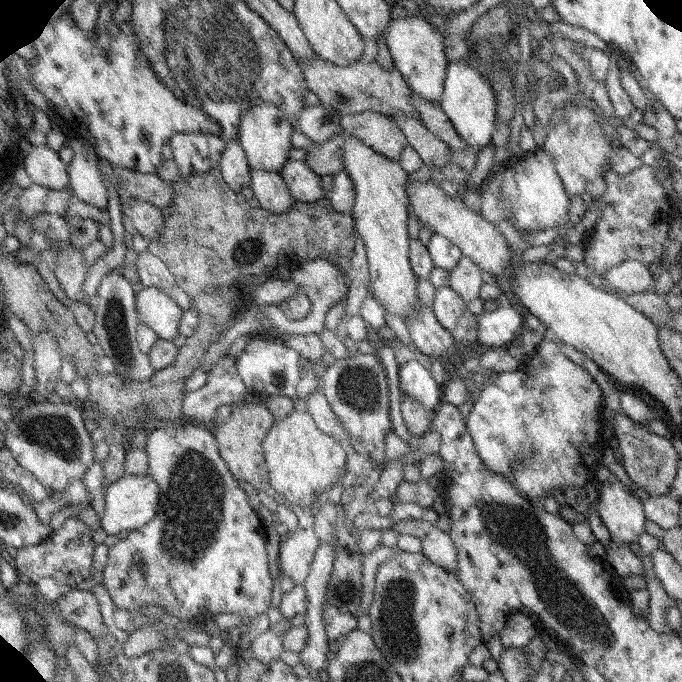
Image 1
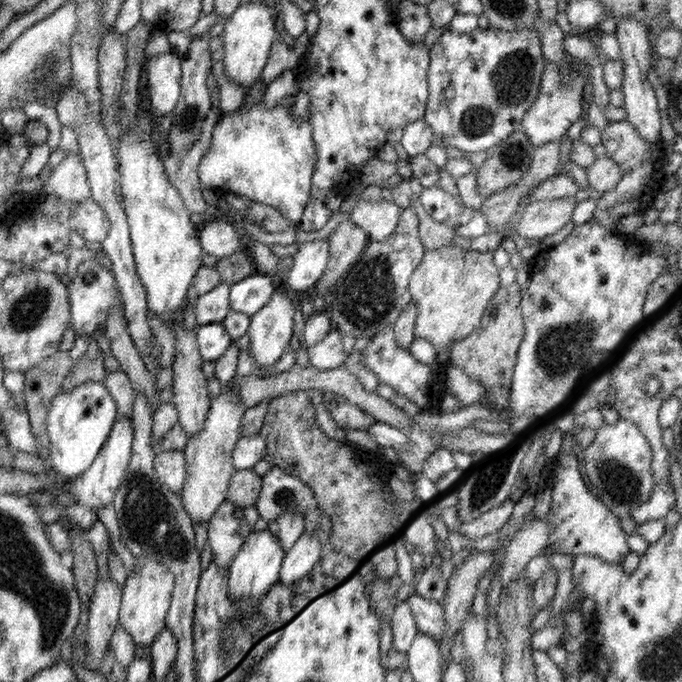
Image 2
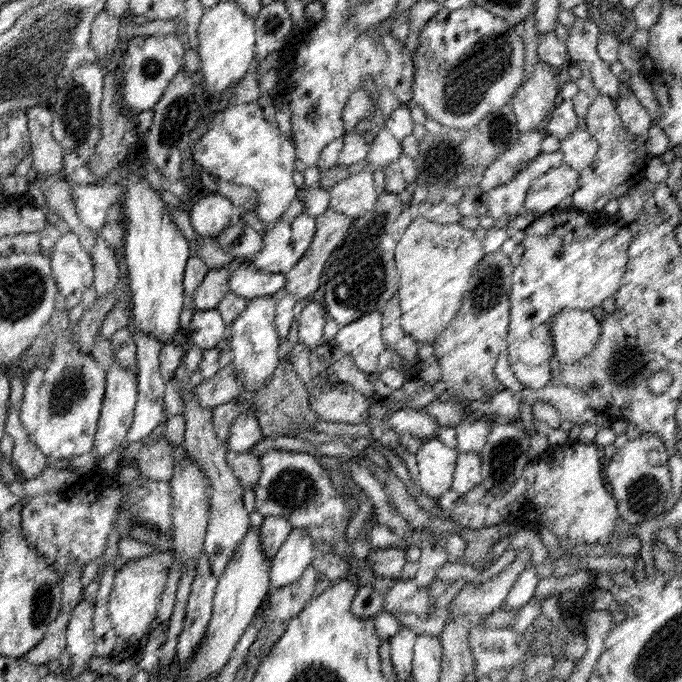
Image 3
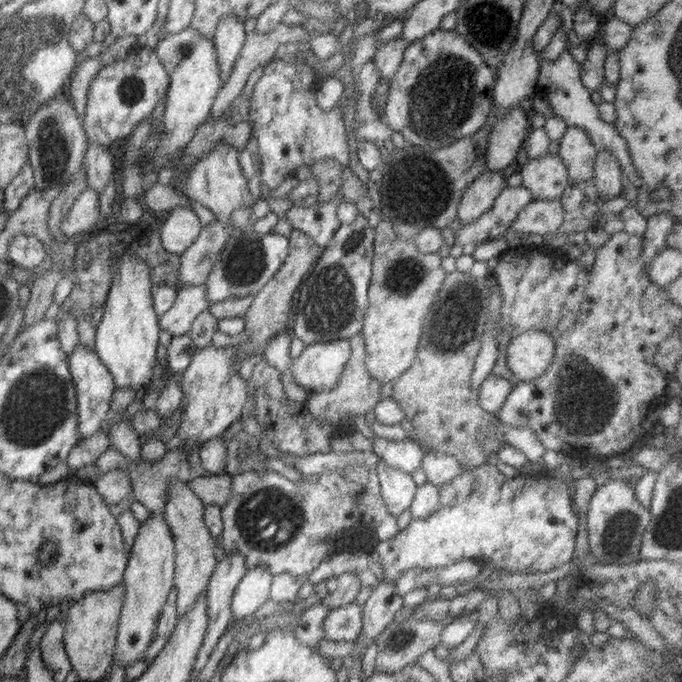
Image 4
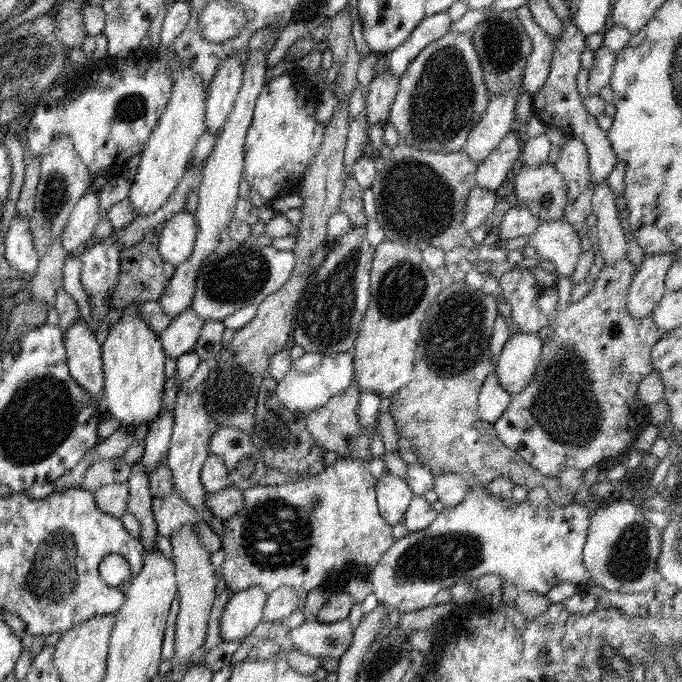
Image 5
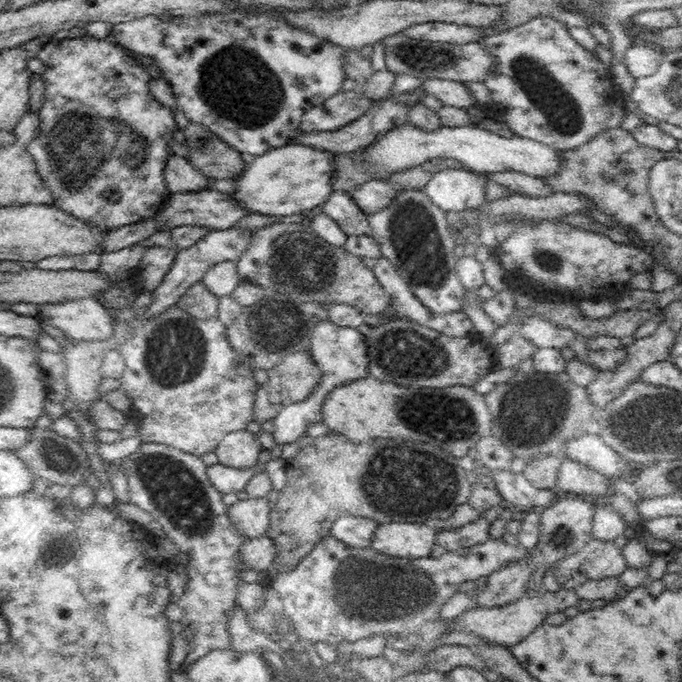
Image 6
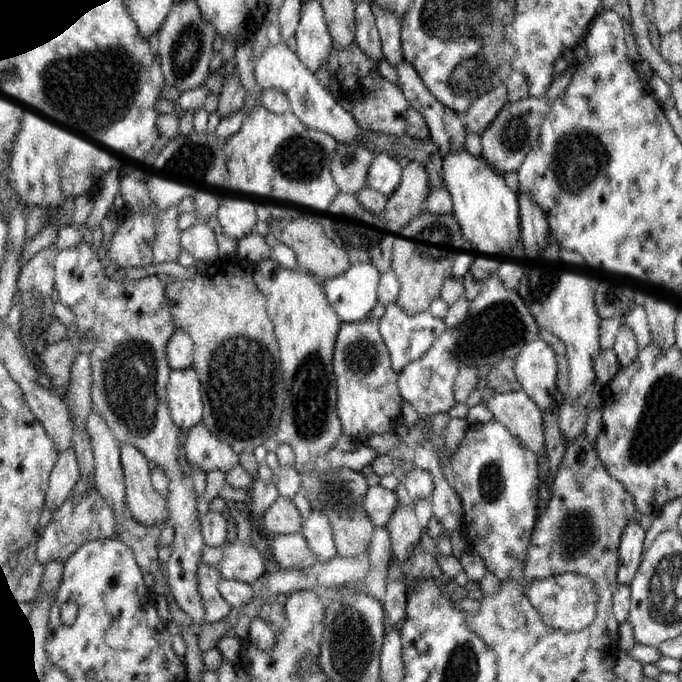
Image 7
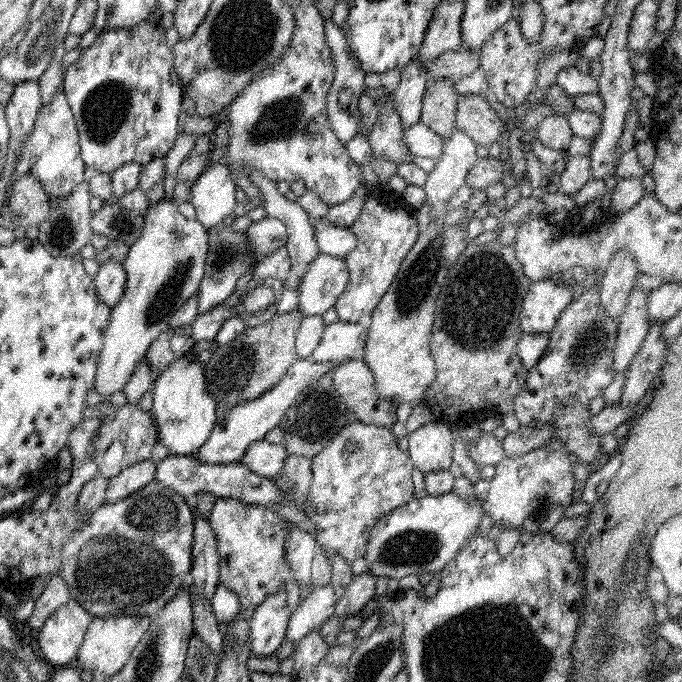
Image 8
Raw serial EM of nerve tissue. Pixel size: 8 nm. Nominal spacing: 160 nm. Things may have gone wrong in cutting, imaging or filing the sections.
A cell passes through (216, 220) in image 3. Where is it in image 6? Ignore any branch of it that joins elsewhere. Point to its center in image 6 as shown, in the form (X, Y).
(451, 190)

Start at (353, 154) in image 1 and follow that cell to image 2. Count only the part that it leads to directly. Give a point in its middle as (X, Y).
(209, 455)

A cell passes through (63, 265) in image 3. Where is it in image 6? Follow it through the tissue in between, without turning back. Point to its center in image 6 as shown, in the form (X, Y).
(440, 32)

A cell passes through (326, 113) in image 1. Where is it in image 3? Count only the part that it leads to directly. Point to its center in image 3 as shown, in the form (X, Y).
(230, 522)

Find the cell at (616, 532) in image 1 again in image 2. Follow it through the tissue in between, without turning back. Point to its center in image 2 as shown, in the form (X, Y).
(249, 33)

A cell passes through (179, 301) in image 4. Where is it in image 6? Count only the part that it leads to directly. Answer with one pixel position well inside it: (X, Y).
(342, 209)

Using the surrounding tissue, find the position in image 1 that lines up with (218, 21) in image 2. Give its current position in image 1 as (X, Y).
(654, 487)

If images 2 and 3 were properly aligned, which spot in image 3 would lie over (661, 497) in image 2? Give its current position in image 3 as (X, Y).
(670, 497)

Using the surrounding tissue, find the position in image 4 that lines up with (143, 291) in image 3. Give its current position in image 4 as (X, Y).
(113, 311)

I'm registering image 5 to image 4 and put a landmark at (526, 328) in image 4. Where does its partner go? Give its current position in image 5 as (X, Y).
(527, 344)

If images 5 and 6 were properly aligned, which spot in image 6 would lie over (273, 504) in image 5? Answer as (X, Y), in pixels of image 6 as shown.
(205, 337)

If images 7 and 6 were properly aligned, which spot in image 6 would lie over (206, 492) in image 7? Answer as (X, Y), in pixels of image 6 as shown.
(500, 535)

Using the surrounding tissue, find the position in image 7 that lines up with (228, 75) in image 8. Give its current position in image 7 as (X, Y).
(568, 493)

